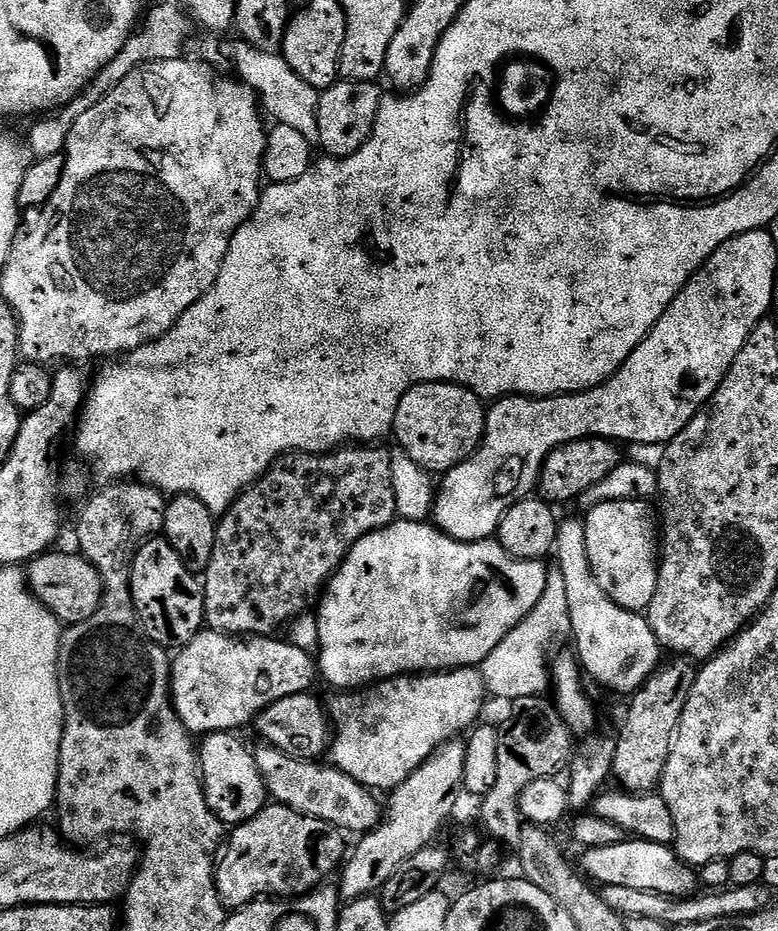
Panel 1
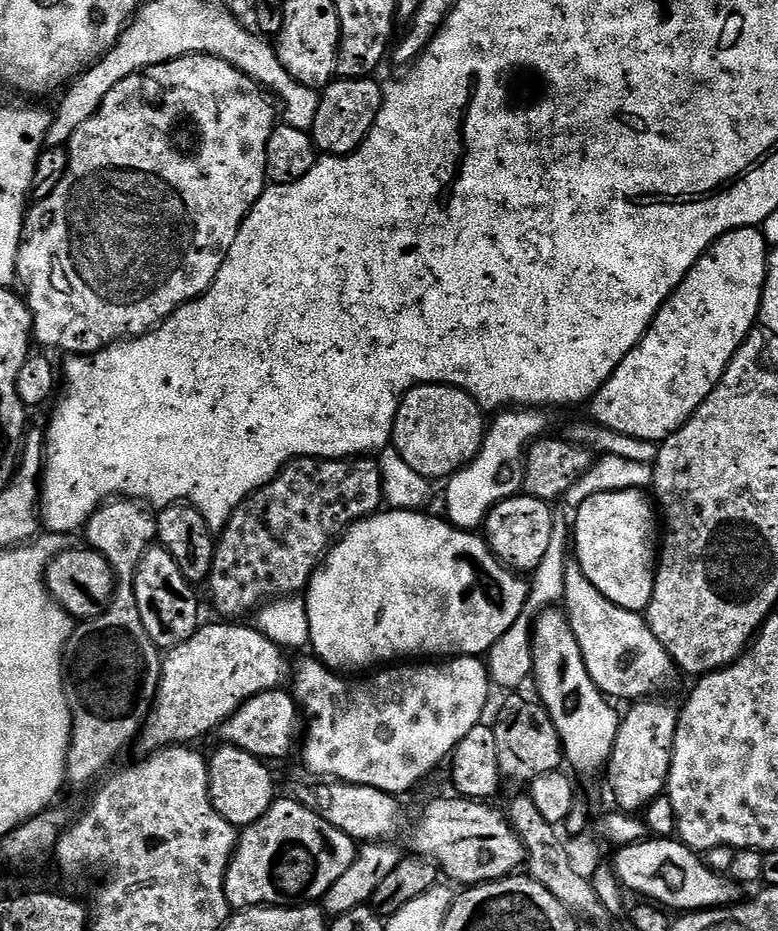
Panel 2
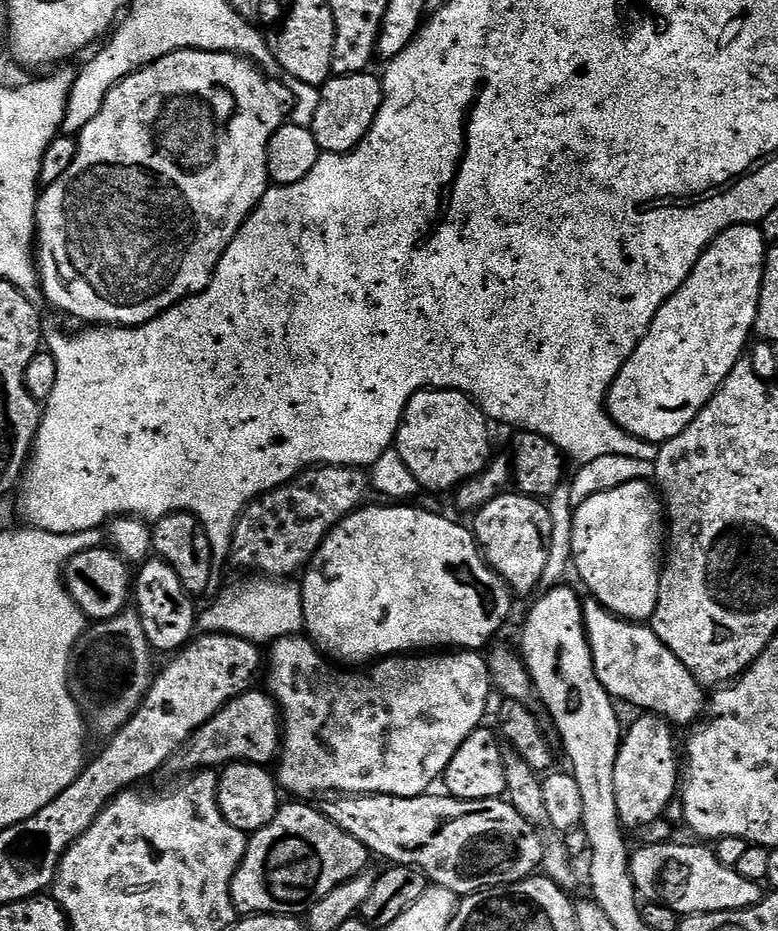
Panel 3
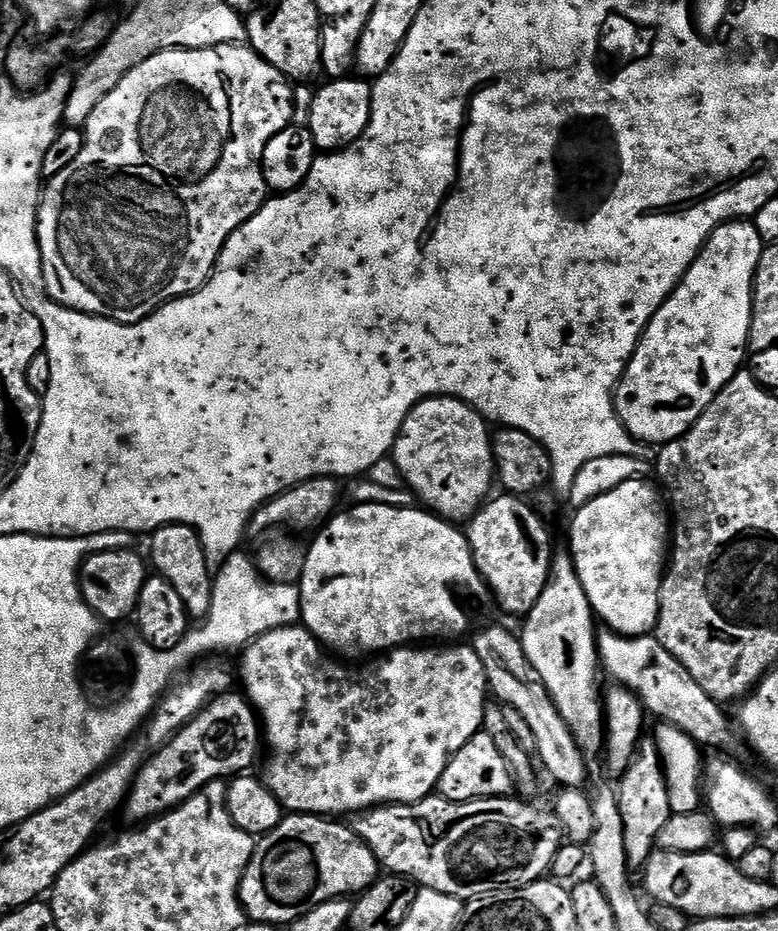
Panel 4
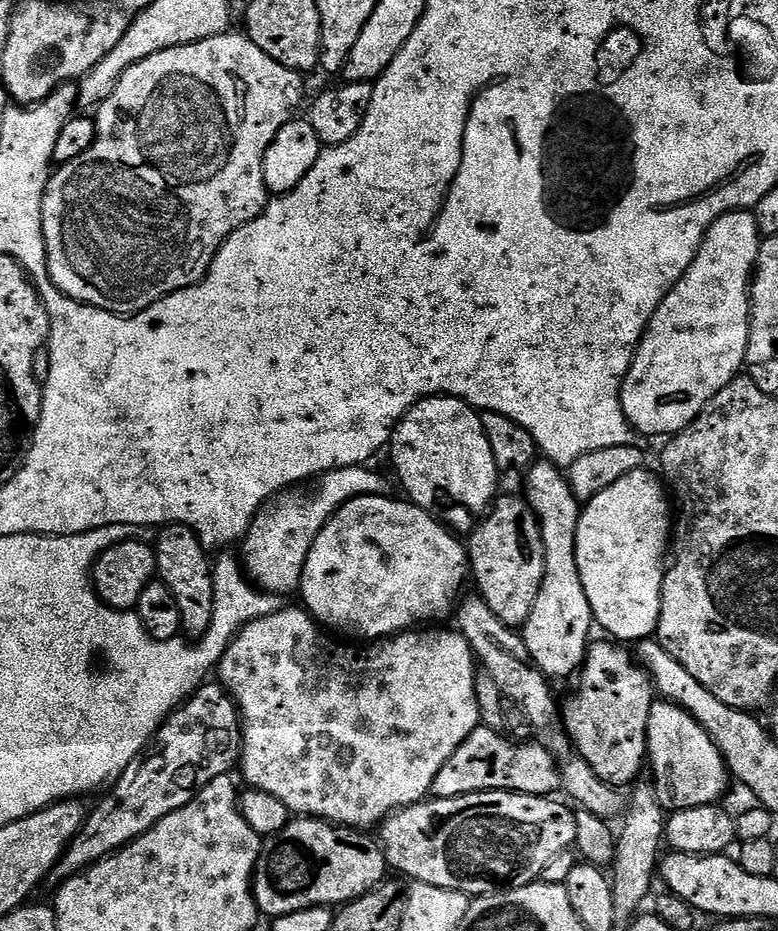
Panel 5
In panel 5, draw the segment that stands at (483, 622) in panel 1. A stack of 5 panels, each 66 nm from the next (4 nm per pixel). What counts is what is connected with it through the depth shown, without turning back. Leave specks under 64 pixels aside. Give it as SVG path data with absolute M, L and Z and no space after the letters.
M391 495L363 496L346 502L328 520L328 525L320 531L318 538L314 538L314 546L310 546L310 554L306 558L304 573L300 579L298 596L301 596L303 607L311 614L317 624L323 626L329 633L341 632L344 636L357 636L363 642L375 642L389 636L396 636L399 632L407 632L417 626L428 626L433 622L444 622L444 619L453 615L462 593L465 591L464 579L467 581L470 576L470 565L468 562L468 550L463 543L460 544L455 535L445 528L440 521L434 519L429 512L424 512L418 505L409 502L407 499L391 500Z

